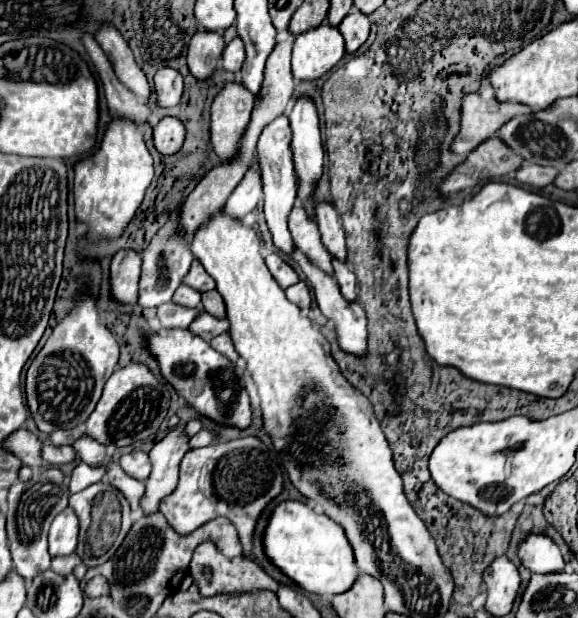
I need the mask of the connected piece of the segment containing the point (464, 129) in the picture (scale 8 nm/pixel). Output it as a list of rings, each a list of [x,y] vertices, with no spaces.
[[[466,94],[462,98],[460,112],[460,134],[452,140],[452,152],[466,156],[480,142],[494,136],[504,122],[512,116],[532,112],[528,106],[518,102],[486,102],[480,94]]]

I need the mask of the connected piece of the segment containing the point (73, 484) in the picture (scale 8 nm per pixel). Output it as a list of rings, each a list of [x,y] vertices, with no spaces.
[[[80,462],[74,472],[72,472],[72,478],[70,478],[70,494],[76,494],[84,488],[88,488],[90,484],[94,482],[100,482],[104,476],[104,470],[102,468],[90,468],[88,464]]]

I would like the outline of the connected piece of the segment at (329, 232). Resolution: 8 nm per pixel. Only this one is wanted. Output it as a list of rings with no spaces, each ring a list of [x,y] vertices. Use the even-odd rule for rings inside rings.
[[[316,204],[316,222],[322,234],[322,242],[332,258],[340,258],[340,262],[346,262],[348,250],[344,242],[344,228],[340,224],[338,212],[330,204]]]

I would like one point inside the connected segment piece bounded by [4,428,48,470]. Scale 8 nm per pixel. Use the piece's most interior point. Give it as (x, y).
(26, 446)

